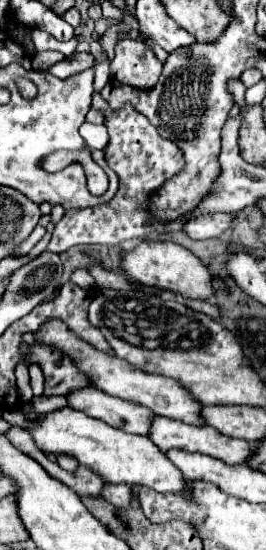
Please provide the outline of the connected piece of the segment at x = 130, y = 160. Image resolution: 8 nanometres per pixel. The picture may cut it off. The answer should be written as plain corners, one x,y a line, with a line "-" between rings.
94,93
92,107
106,113
106,127
110,133
110,143
106,145
106,161
120,177
120,189
112,201
88,209
74,209
66,211
64,217
56,223
52,239
46,247
50,253
62,253
74,245
122,245
130,239
148,239
168,231
180,231
184,227
184,219
176,219
170,223
156,223
148,215
148,195
156,191
164,181
174,177
184,167
182,151
176,143
162,137
156,127
134,107
124,105
120,111
112,113
108,103
102,99
100,93

